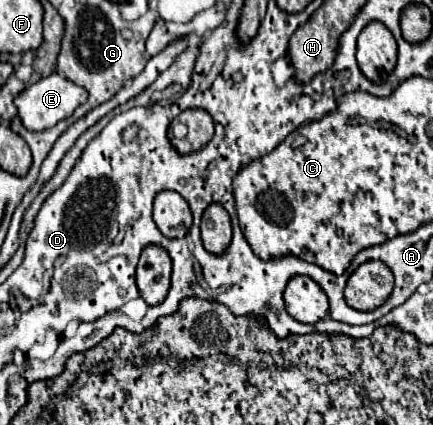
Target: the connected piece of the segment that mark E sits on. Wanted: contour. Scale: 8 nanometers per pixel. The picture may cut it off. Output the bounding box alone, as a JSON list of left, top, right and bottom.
[16,72,88,132]

